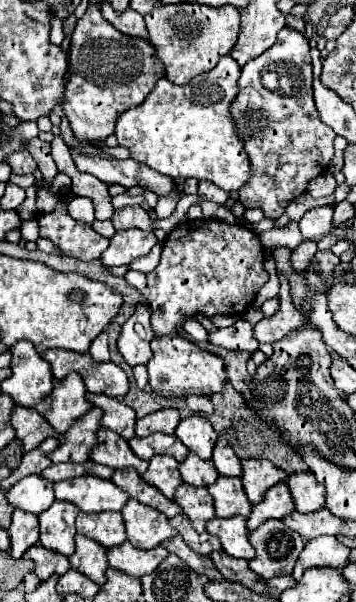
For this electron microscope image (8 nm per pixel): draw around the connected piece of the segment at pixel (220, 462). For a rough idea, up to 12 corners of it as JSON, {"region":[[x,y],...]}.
{"region":[[225,438],[217,440],[213,460],[223,476],[241,476],[241,460]]}

